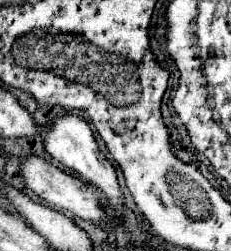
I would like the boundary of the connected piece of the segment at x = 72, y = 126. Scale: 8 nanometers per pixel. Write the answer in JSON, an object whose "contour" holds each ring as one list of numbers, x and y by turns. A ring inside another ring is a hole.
{"contour":[[65,113,65,115,57,115,51,119,51,123,47,125,47,129,43,131,43,145,45,145,45,153,51,155,55,161,63,163,67,169,75,171,81,179,85,179,91,185,97,185,97,189,101,189,113,203,113,209,119,213,123,209,123,197,117,185,117,175,113,165,109,163,109,159,99,151,97,141,93,137,91,127,87,125,87,121,81,115,75,113]]}

